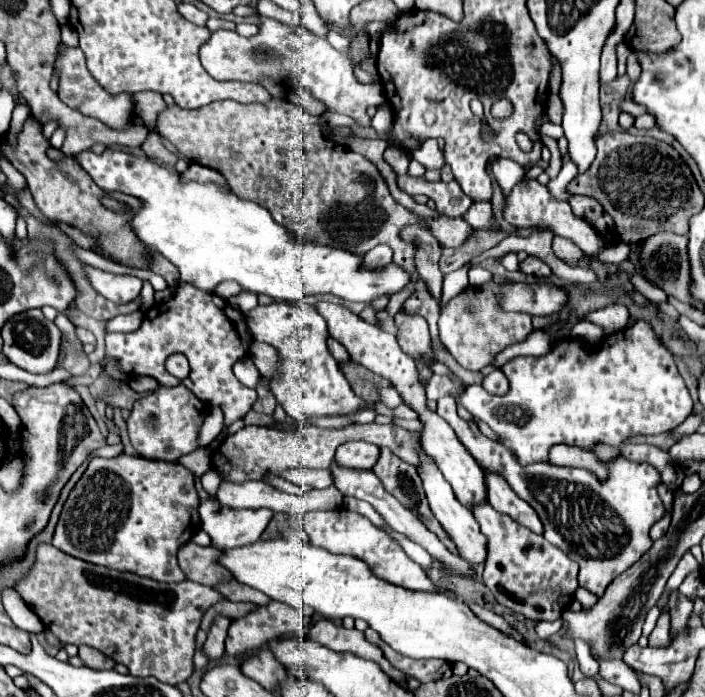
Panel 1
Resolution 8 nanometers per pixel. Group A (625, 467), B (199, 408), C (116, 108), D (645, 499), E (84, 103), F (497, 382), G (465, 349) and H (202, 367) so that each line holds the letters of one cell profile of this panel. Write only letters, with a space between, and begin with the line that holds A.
A D
B
C E
F
G
H

